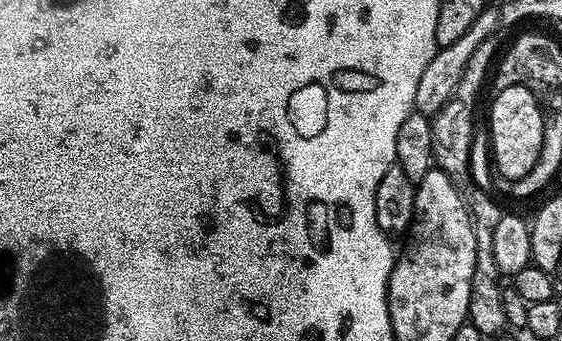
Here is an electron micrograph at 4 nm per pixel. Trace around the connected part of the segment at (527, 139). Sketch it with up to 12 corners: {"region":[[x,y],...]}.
{"region":[[527,86],[492,97],[489,140],[505,182],[539,162],[545,113]]}

